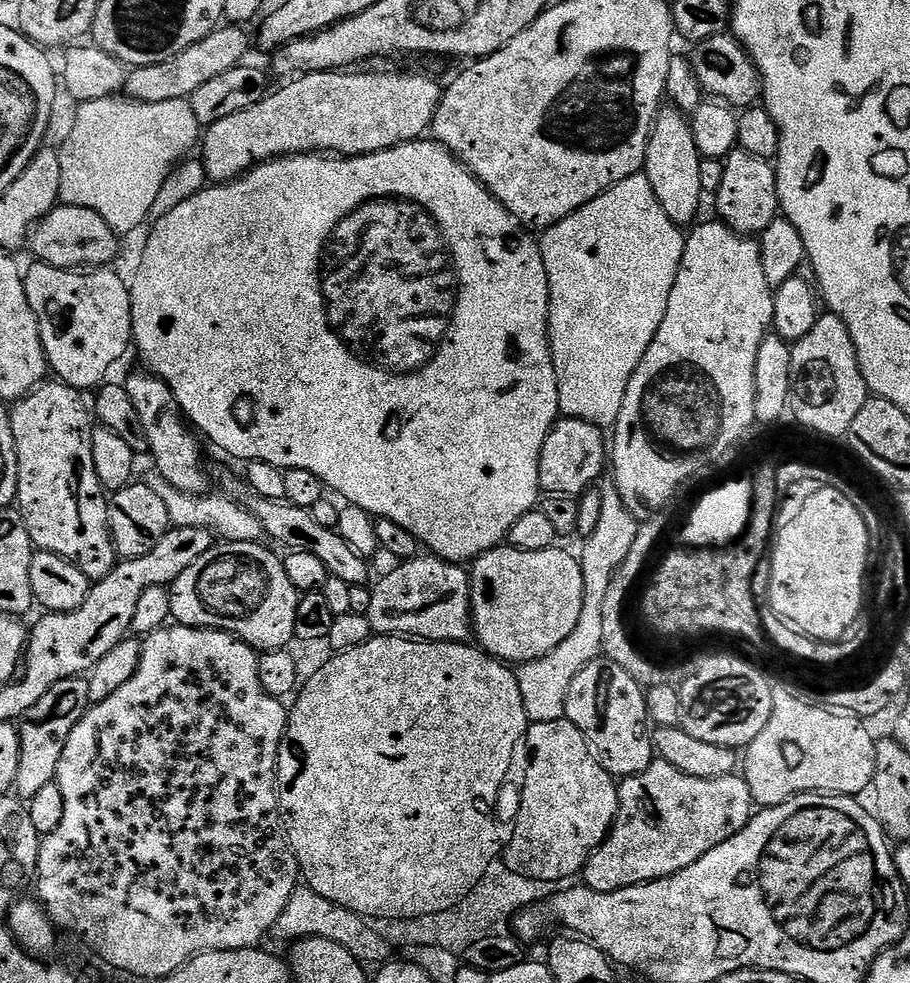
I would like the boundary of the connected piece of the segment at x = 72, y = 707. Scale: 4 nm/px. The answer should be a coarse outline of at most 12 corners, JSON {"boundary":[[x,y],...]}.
{"boundary":[[87,679],[54,685],[19,721],[15,795],[54,783],[90,707]]}

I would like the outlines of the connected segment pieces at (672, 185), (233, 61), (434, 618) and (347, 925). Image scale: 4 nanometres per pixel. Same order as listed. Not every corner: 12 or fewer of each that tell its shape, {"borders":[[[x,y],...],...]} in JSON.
{"borders":[[[661,107],[642,172],[662,210],[697,223],[706,196],[689,117]],[[221,26],[166,62],[132,68],[138,102],[188,100],[245,63],[248,36]],[[395,565],[370,598],[373,633],[465,643],[467,567]],[[307,886],[278,914],[273,937],[330,938],[365,966],[394,948],[365,917]]]}

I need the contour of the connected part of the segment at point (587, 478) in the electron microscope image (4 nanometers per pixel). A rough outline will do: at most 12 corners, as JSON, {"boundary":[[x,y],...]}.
{"boundary":[[561,418],[540,455],[545,493],[581,497],[605,475],[605,429]]}

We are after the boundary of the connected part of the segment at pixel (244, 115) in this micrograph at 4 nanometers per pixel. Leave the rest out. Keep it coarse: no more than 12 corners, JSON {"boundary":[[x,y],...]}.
{"boundary":[[309,72],[207,125],[209,181],[419,140],[441,85]]}

